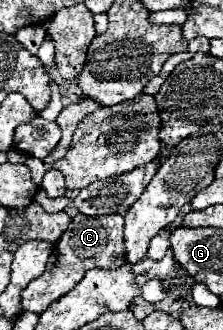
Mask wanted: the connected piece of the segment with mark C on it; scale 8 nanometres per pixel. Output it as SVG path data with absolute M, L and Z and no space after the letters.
M78 213L66 233L58 239L50 261L46 265L46 271L28 283L28 287L22 291L22 311L30 311L30 313L44 313L52 301L56 301L58 297L66 295L70 289L74 289L74 285L84 277L86 271L90 269L118 269L126 263L126 253L124 253L124 217L114 213L114 215L106 215L106 217L88 217Z

